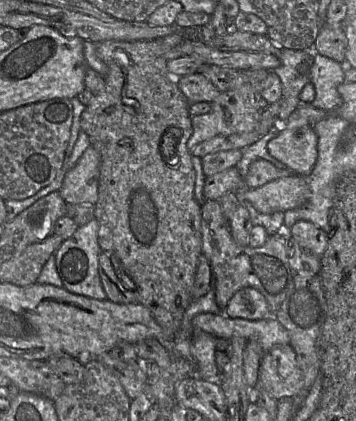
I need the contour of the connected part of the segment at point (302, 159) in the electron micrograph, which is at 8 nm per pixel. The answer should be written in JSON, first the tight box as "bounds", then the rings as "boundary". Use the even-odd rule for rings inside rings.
{"bounds":[267,123,318,176],"boundary":[[[284,123],[269,140],[267,149],[292,173],[307,176],[313,170],[318,156],[317,135],[312,127],[285,128]]]}

